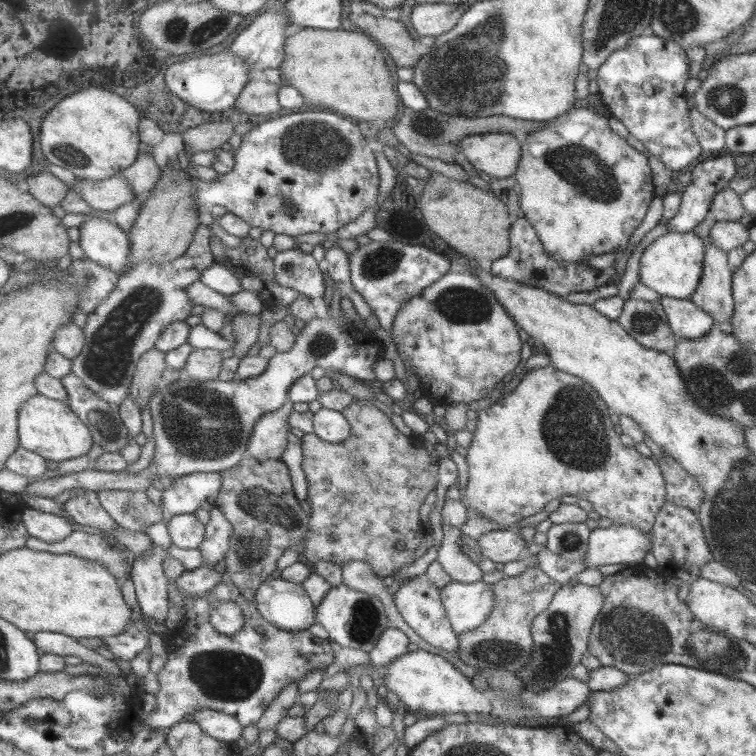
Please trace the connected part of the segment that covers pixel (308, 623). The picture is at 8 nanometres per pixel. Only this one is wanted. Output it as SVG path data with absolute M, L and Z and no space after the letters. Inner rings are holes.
M274 575L257 591L259 612L281 630L305 631L316 623L317 607L303 583Z

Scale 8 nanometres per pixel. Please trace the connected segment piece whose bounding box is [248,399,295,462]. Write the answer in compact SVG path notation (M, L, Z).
M289 399L279 410L266 414L257 422L248 448L248 453L257 460L282 460L290 444L290 416L295 408L293 404Z

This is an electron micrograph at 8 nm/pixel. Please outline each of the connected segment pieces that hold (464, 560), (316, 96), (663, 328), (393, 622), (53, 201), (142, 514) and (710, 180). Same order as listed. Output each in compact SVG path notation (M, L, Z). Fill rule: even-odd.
M442 521L441 529L443 536L436 550L436 560L441 568L450 576L451 581L477 582L481 578L481 570L475 562L461 552L458 544L455 543L460 539L460 530L449 524L443 524Z
M300 29L297 34L291 35L285 41L286 57L279 70L286 84L294 86L304 96L306 108L316 106L324 110L334 110L352 120L373 121L379 125L387 125L397 116L401 97L398 88L395 88L391 80L391 70L385 62L383 49L373 37L361 30Z
M627 298L616 322L635 342L650 350L670 353L681 340L657 316L649 301Z
M363 560L347 562L342 565L342 569L343 582L347 586L377 596L386 607L390 626L404 630L410 636L412 644L417 642L419 637L416 630L410 626L397 608L395 595L389 594L383 577L379 576L368 562Z
M46 170L27 178L28 191L45 206L57 206L70 193L70 186Z
M100 490L100 501L119 525L134 531L143 531L147 525L164 518L164 510L151 502L148 491Z
M729 153L695 163L695 167L691 171L691 180L684 186L684 190L680 194L681 198L676 215L672 216L667 222L668 231L689 232L703 218L709 217L708 210L713 195L727 187L729 180L735 176L735 173L736 166L732 155Z

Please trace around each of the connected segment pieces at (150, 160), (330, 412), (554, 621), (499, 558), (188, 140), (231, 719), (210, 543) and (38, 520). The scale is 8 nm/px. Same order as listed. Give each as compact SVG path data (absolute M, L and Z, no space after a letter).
M141 152L132 165L127 170L123 170L122 176L132 184L137 196L153 191L156 188L155 182L159 180L159 176L163 172L162 168L157 166L153 155L149 152Z
M323 407L314 414L315 434L327 443L339 444L352 435L348 418L338 410Z
M577 583L574 586L565 584L555 591L549 605L543 612L537 614L530 624L530 635L532 638L532 649L527 662L514 675L522 684L522 692L526 694L537 694L542 690L553 688L555 682L571 677L571 669L580 662L585 652L588 652L588 636L594 621L594 616L603 606L603 595L597 586L587 586Z
M490 530L476 540L481 558L505 564L517 560L525 554L527 543L519 537L516 530Z
M209 122L203 126L187 129L182 134L182 138L185 149L197 153L218 150L233 134L235 134L235 126L231 122Z
M199 710L194 714L197 721L209 736L225 742L235 742L244 733L244 726L238 718L223 711Z
M217 506L213 507L209 513L210 520L206 524L206 537L199 549L203 553L204 564L213 567L226 557L232 535L232 524Z
M27 508L23 522L28 527L30 536L47 542L65 540L65 537L73 532L73 526L65 517L41 512L35 508Z

